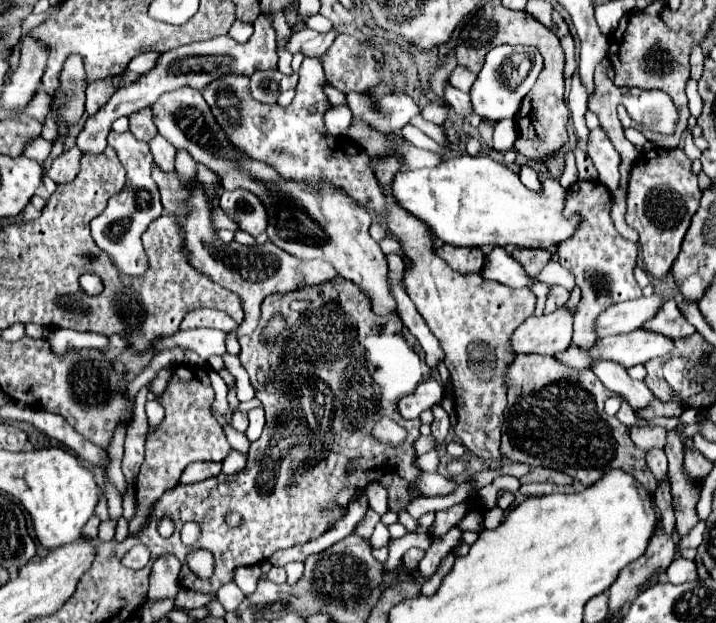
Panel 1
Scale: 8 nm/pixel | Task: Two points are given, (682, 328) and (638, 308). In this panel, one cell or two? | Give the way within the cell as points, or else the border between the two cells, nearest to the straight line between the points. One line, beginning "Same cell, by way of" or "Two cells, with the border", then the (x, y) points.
Two cells, with the border (641, 328), (644, 324), (646, 324), (648, 320), (651, 320), (658, 313), (658, 310), (662, 305)

